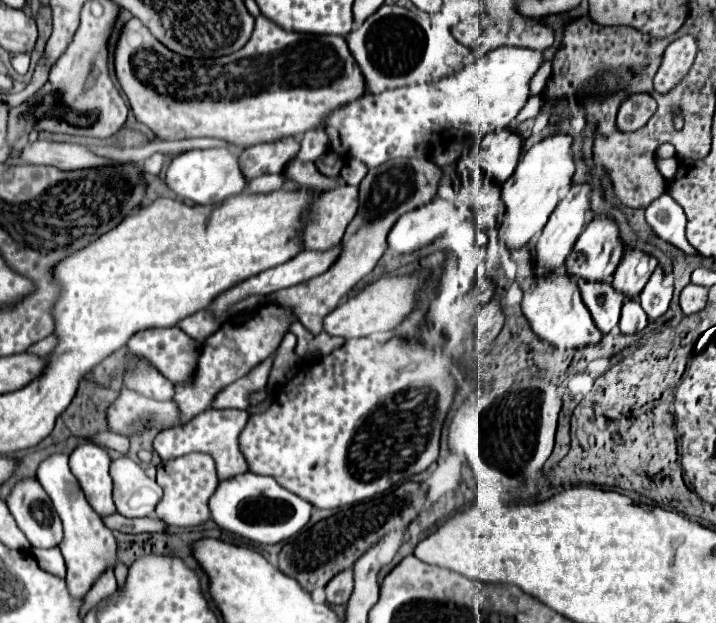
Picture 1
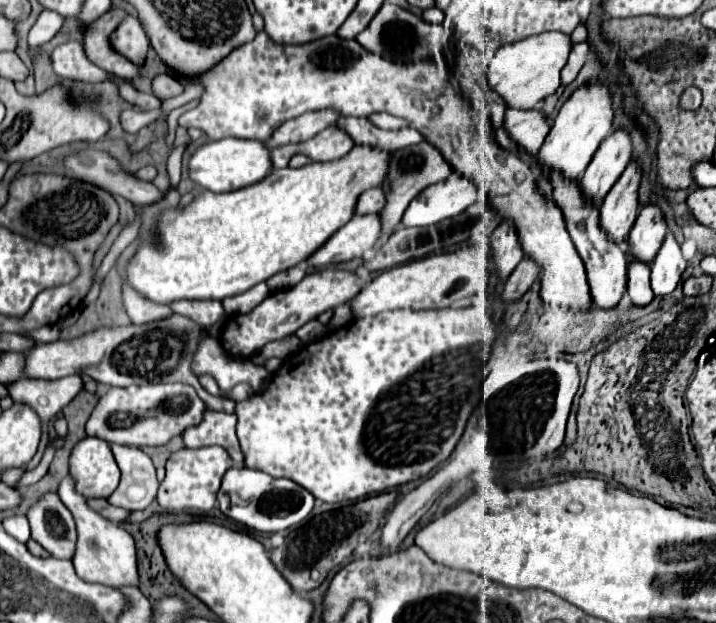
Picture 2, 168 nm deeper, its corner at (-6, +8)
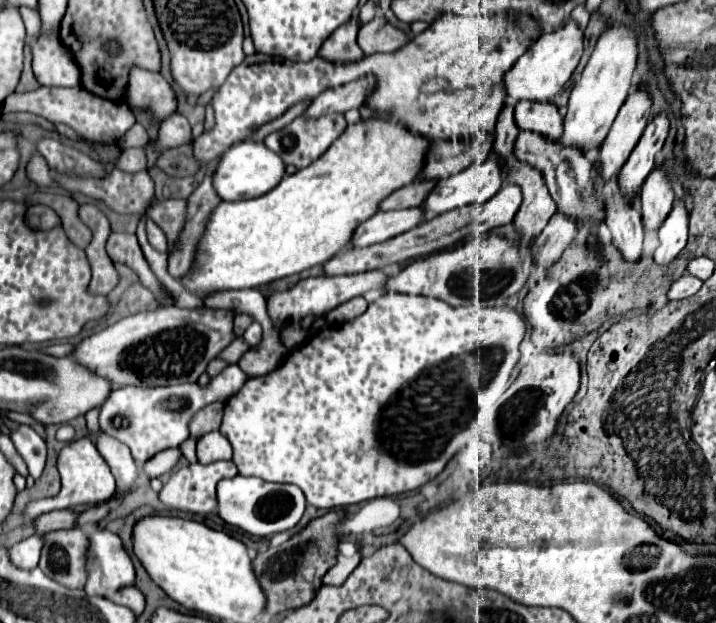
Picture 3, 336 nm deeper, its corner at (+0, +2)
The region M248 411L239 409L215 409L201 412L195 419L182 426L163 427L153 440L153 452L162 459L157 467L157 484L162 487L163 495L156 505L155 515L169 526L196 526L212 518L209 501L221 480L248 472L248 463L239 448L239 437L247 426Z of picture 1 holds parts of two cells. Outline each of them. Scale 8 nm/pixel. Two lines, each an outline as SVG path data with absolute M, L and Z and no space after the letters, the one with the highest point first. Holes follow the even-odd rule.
M211 407L195 419L189 420L187 424L163 427L153 440L153 452L160 456L162 461L175 460L191 453L209 454L215 460L219 481L245 474L248 472L248 463L239 448L239 437L244 426L247 426L248 418L249 413L245 410Z
M191 453L180 456L175 460L162 461L157 467L157 484L162 487L163 495L158 505L156 505L155 515L169 526L196 526L204 524L212 518L209 501L218 487L219 479L216 471L215 460L209 454Z

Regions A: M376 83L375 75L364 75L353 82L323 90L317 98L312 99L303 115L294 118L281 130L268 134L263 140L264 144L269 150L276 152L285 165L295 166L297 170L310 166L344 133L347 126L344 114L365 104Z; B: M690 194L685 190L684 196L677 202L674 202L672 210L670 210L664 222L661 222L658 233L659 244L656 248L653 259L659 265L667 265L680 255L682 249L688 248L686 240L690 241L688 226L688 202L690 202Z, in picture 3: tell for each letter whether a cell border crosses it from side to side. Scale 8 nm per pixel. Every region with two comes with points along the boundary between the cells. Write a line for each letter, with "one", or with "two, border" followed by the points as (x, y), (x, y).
A: two, border (343, 114), (333, 112), (317, 117), (303, 115)
B: one

